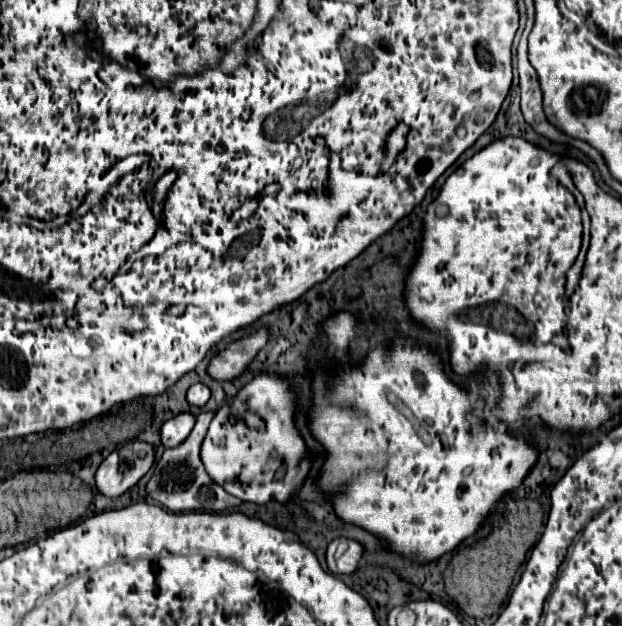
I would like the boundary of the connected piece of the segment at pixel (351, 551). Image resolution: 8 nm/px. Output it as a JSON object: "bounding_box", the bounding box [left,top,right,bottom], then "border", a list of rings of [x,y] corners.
{"bounding_box":[326,538,362,574],"border":[[[336,538],[328,544],[328,550],[326,550],[326,564],[328,564],[328,570],[332,574],[352,574],[356,568],[358,568],[358,562],[362,558],[362,546],[354,540],[348,540],[348,550],[340,556],[340,558],[334,558],[334,552],[338,548],[342,538]]]}

